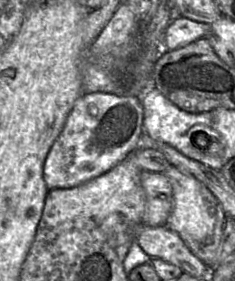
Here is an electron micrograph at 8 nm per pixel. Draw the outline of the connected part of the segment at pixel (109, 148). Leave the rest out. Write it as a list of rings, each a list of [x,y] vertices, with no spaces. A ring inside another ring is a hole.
[[[83,94],[75,102],[43,166],[47,189],[74,188],[111,170],[144,141],[143,105],[135,96]]]

